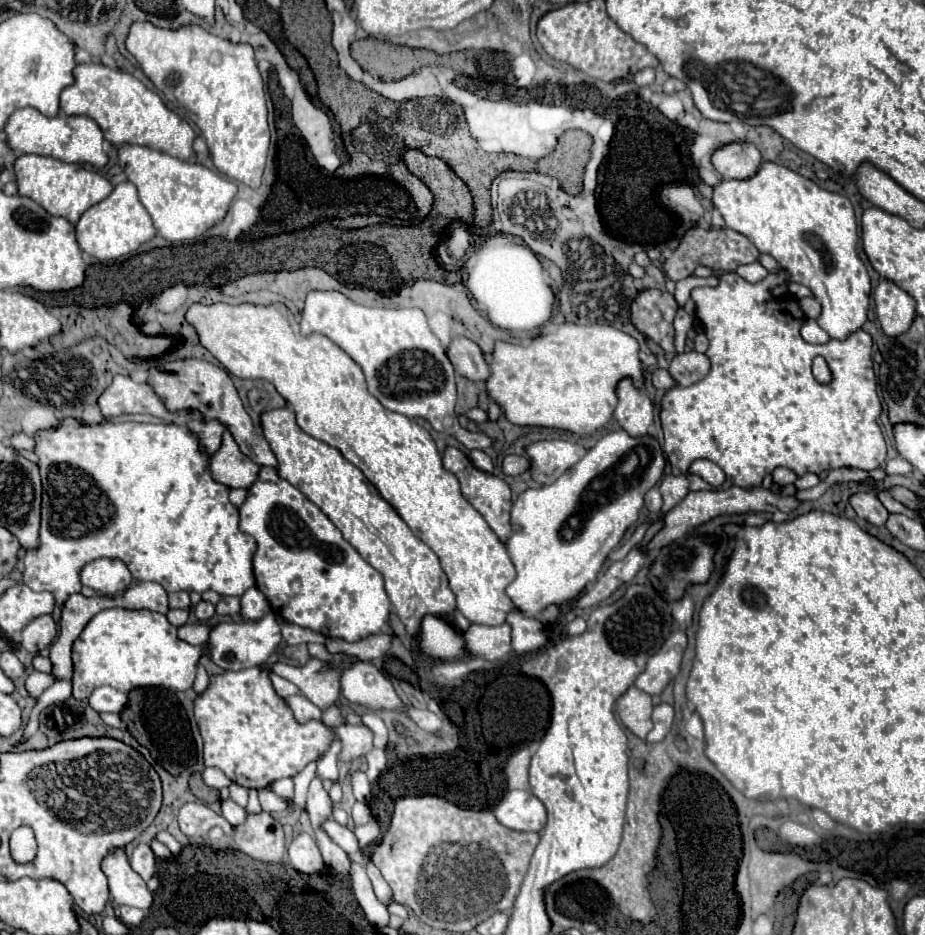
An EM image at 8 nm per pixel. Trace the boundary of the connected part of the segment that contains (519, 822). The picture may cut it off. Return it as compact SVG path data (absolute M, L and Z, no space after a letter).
M510 791L504 795L502 803L494 809L496 819L514 831L536 831L540 833L546 825L544 803L528 791Z

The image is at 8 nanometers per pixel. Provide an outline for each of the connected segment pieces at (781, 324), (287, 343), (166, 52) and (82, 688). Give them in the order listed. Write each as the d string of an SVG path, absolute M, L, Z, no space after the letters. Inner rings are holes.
M784 271L770 273L760 283L748 283L748 281L740 279L736 273L724 273L720 277L720 285L718 287L696 287L692 291L692 299L696 301L696 317L704 325L706 337L710 339L710 347L708 347L706 355L708 355L708 359L712 363L712 369L710 369L710 373L700 383L694 383L690 387L674 385L664 395L664 399L662 399L662 413L660 413L662 429L664 429L664 453L666 453L668 465L670 465L670 469L672 469L674 475L680 475L680 473L688 475L688 479L690 479L690 491L712 489L708 483L704 483L704 479L700 479L698 475L690 475L688 473L690 463L696 461L696 459L710 459L710 461L714 461L726 473L724 487L732 487L732 485L738 485L738 487L756 487L756 483L762 483L764 475L772 473L776 467L788 467L788 469L796 471L798 475L804 475L806 471L820 473L824 469L830 471L830 469L838 469L838 467L856 467L856 469L870 471L870 469L878 469L884 463L886 441L884 441L884 433L882 433L882 429L878 425L878 417L880 417L882 405L880 405L880 399L876 395L876 375L874 375L874 367L872 367L872 339L870 339L870 335L860 329L860 331L852 333L844 343L836 341L836 339L830 339L826 345L806 343L800 337L800 327L804 323L804 313L798 307L798 303L794 299L790 299L790 297L786 297L786 299L774 299L770 295L770 287L776 287L776 285L780 285L784 281L788 281L788 277L784 275ZM816 355L821 355L825 358L832 373L832 383L828 383L828 385L816 383L816 379L812 375L812 359Z
M196 303L188 309L186 319L196 327L200 343L224 365L228 373L240 379L270 381L288 401L288 405L296 411L296 421L308 435L340 449L340 453L366 475L366 479L380 491L380 495L394 505L394 509L412 529L412 533L420 537L438 555L442 569L448 575L450 589L456 595L458 611L470 623L478 625L506 623L506 615L516 611L516 605L506 595L506 587L516 577L516 569L506 553L506 545L490 529L484 517L464 499L464 495L460 493L458 477L442 467L442 455L430 433L412 419L408 419L406 415L382 407L378 399L368 393L364 373L352 357L348 357L336 343L332 343L324 335L304 337L292 311L282 303L268 307L252 303L244 305Z
M134 23L126 39L126 49L138 59L138 63L142 65L148 79L156 85L156 89L162 91L168 101L182 107L186 115L198 125L206 139L216 169L230 179L258 189L266 167L270 127L264 97L264 81L254 59L254 49L246 43L236 45L232 41L220 39L198 25L184 27L184 31L164 31L160 27L152 27L152 23Z
M104 609L90 619L86 629L74 641L74 689L76 699L88 699L96 687L110 685L118 691L162 687L186 691L192 687L198 661L204 655L202 645L190 645L178 637L178 629L168 623L166 615L152 611Z

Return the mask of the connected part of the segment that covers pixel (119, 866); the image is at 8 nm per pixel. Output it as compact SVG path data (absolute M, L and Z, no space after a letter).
M124 849L112 851L104 857L104 873L110 883L110 895L120 905L130 905L138 909L150 909L154 903L152 891L146 887L144 879L132 871Z

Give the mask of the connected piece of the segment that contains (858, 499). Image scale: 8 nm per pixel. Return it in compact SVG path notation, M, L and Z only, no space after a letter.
M860 491L860 493L852 495L850 503L852 503L852 507L854 507L854 511L856 511L856 515L858 515L860 519L866 519L868 523L872 523L872 525L876 525L876 527L884 525L886 519L888 519L888 515L890 515L890 513L886 511L886 507L878 501L878 497L876 497L874 493Z

